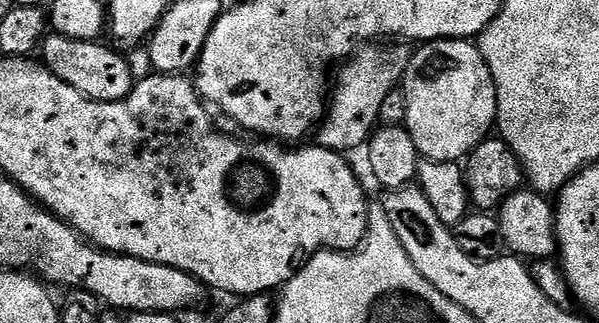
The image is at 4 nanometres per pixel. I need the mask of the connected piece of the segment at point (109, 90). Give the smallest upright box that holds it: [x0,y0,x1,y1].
[42,33,134,103]

